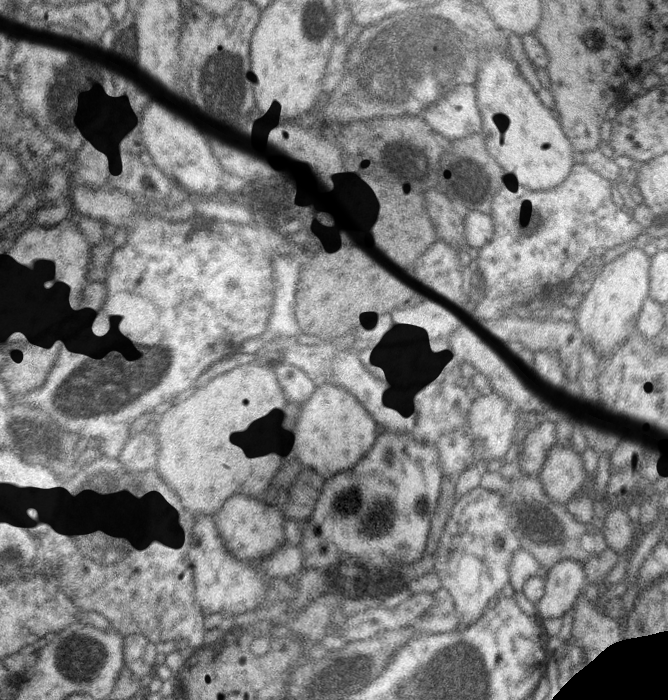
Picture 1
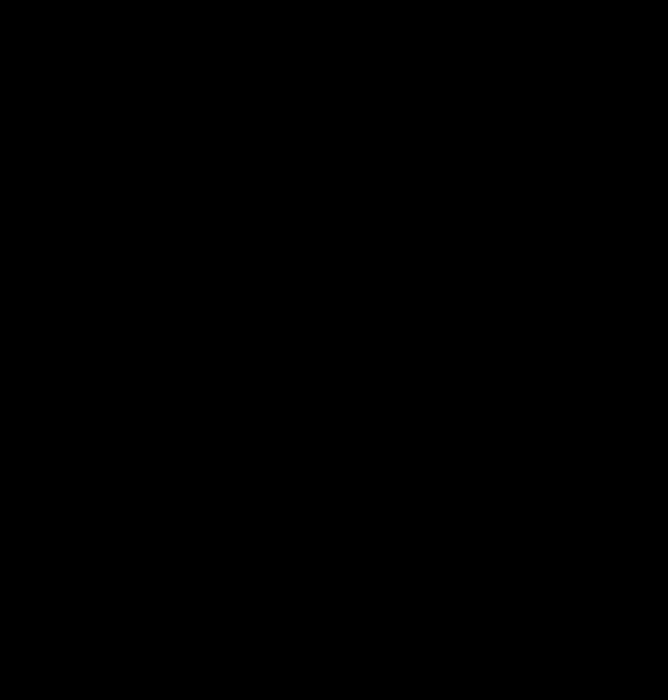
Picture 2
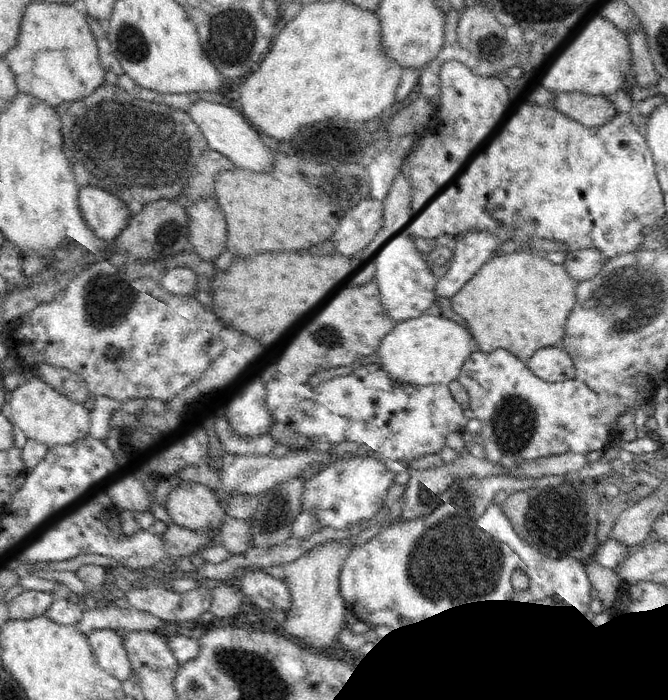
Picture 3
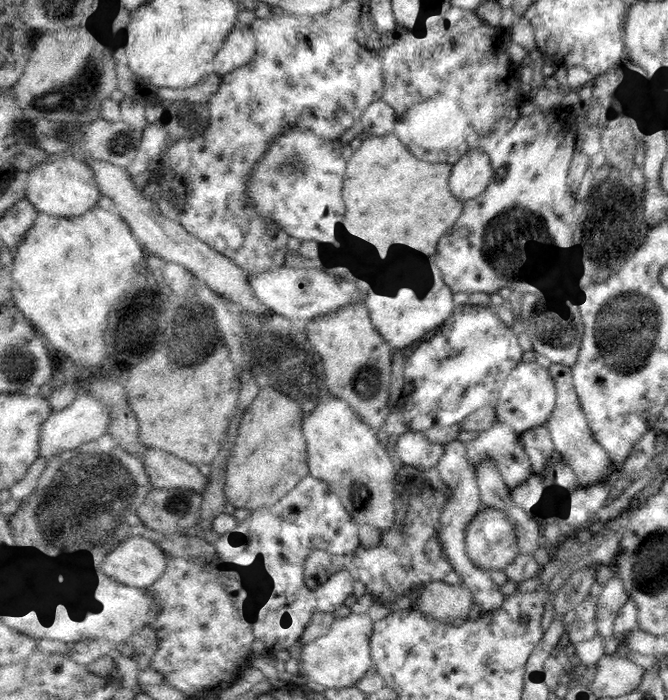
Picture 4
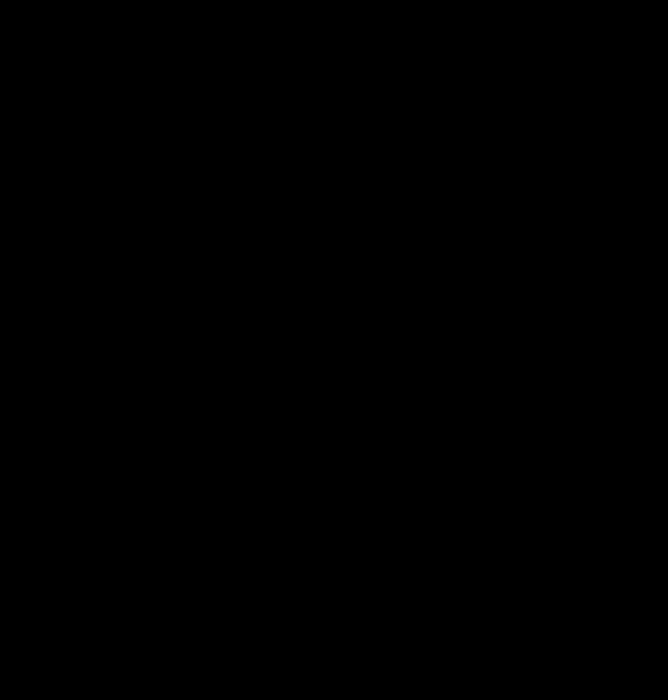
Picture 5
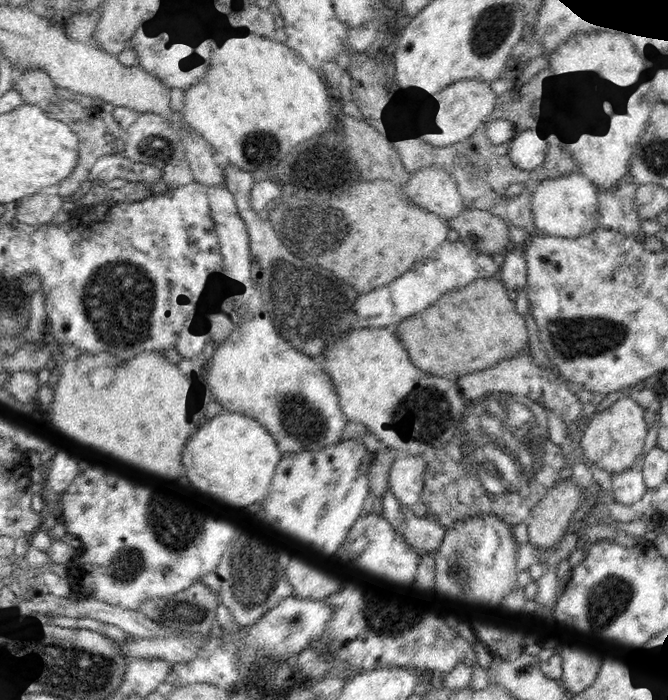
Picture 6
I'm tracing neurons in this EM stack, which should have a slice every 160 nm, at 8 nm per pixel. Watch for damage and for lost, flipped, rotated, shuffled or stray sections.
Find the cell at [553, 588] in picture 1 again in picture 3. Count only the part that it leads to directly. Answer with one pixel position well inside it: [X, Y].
[265, 592]

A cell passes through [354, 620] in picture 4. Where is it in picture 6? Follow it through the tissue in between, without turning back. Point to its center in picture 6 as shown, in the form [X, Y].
[614, 439]

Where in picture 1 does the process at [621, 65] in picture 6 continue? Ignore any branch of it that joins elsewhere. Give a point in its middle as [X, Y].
[528, 143]

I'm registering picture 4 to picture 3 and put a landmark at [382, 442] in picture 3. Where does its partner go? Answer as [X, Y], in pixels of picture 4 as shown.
[486, 381]

